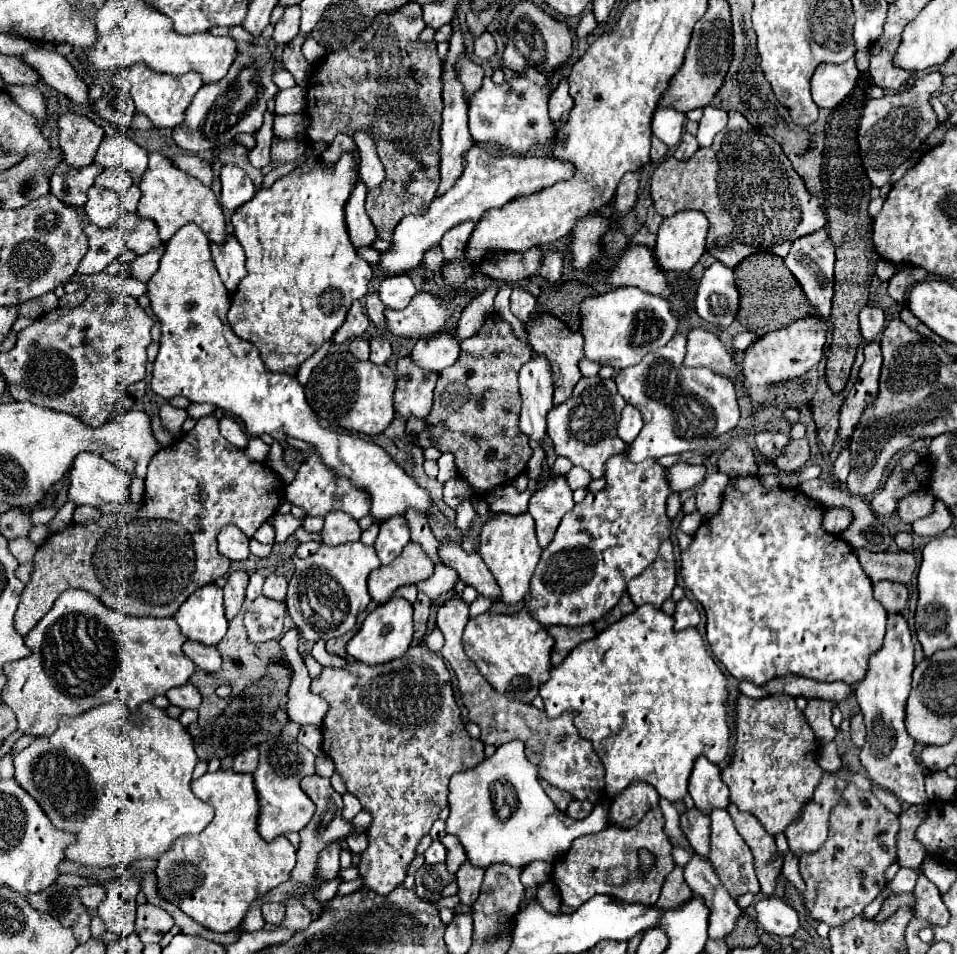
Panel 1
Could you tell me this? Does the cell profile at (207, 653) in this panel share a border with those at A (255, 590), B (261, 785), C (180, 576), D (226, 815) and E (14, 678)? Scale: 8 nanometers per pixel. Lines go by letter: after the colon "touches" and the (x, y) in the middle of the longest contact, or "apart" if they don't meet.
A: apart
B: apart
C: apart
D: apart
E: touches (187, 655)

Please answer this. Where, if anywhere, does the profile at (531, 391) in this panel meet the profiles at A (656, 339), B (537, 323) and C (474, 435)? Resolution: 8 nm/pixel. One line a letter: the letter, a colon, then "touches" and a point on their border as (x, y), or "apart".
A: apart
B: touches (551, 373)
C: touches (520, 399)

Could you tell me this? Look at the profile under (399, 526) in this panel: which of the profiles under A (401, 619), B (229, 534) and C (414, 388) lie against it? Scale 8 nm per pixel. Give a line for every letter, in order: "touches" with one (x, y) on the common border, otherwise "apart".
A: apart
B: apart
C: apart

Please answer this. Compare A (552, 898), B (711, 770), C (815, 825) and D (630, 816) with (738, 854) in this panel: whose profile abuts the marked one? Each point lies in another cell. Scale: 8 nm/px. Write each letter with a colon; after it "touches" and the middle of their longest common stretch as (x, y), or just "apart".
A: apart
B: touches (716, 808)
C: apart
D: apart

